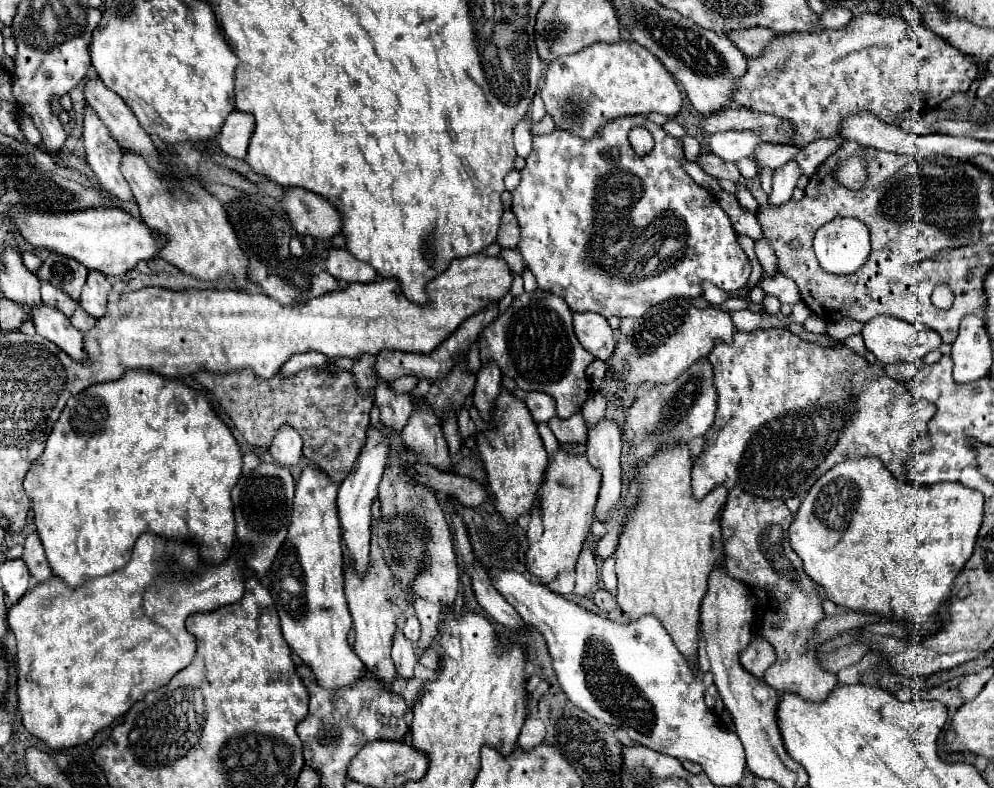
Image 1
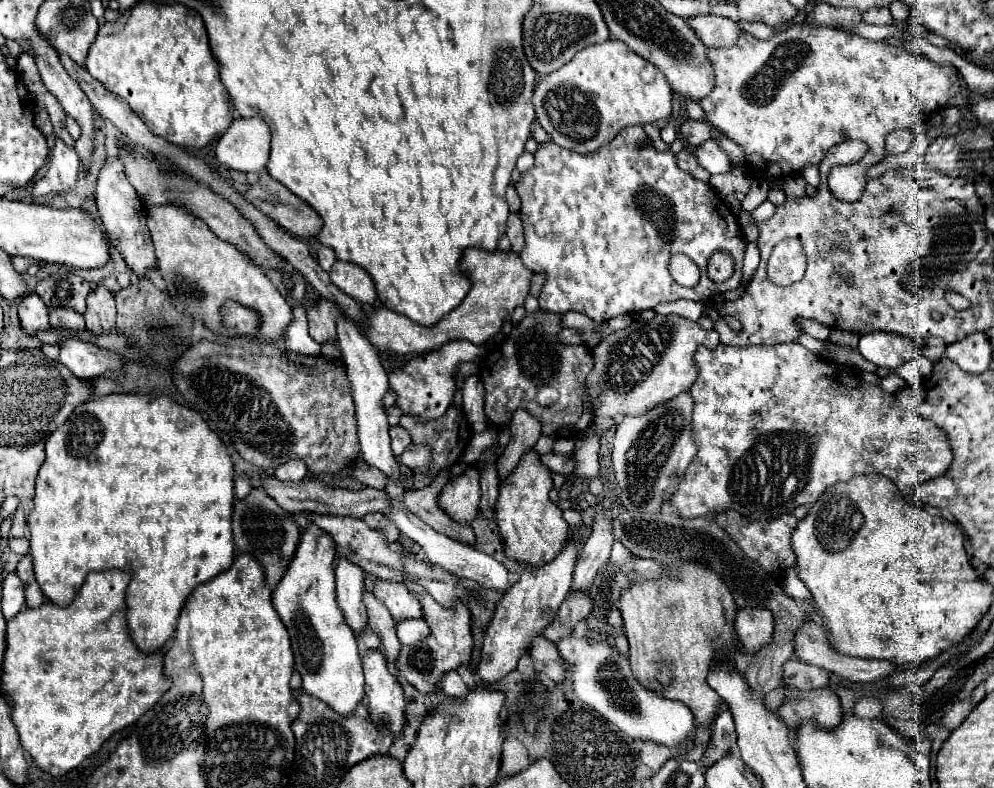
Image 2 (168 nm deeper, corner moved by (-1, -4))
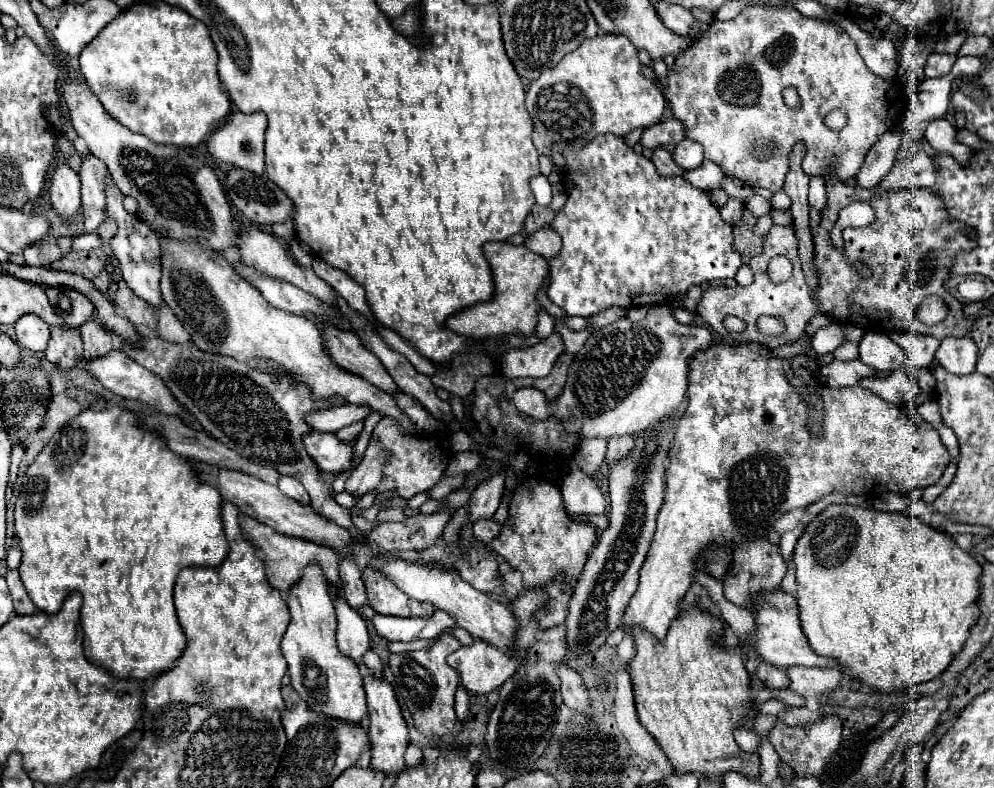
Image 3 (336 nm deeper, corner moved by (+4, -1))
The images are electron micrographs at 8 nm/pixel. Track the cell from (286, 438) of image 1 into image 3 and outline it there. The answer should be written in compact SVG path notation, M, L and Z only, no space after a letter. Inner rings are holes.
M281 474L281 476L279 476L279 482L277 482L277 488L279 488L285 496L289 496L289 498L299 500L301 504L309 504L307 490L305 490L305 488L303 488L303 484L301 484L299 480L295 480L293 476Z

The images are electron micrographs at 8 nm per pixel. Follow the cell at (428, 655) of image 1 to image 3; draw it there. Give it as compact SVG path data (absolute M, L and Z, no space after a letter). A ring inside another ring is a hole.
M459 686L455 692L455 710L457 710L459 720L465 720L469 714L469 694L463 686Z

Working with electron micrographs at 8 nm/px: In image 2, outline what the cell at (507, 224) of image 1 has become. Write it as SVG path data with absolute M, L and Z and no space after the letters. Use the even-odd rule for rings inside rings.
M510 213L506 235L510 237L512 251L514 251L514 253L520 253L522 247L524 247L524 227L522 227L522 219L520 219L518 213Z

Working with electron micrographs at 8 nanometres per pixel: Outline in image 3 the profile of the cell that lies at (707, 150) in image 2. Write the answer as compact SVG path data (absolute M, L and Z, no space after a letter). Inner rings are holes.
M689 138L681 140L681 142L675 146L673 158L675 158L675 162L677 162L681 168L685 168L685 170L699 168L699 166L703 164L703 160L705 160L701 144L699 144L699 142L693 142L693 140L689 140Z

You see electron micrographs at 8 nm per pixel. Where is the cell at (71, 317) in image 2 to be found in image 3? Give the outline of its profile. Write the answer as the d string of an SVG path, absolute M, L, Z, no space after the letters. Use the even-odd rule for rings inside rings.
M51 326L51 340L45 350L49 362L61 368L73 368L75 360L83 356L83 342L79 328L75 326Z

